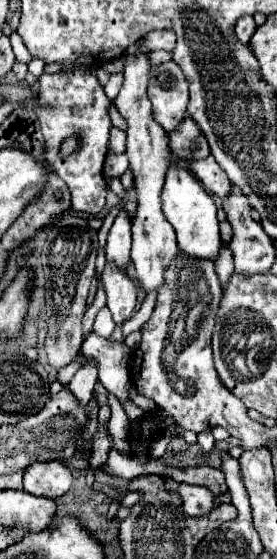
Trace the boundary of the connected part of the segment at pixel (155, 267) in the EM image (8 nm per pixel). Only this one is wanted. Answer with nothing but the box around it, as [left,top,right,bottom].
[114,47,178,293]

